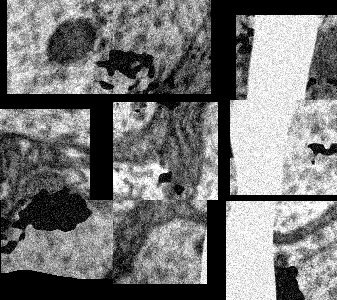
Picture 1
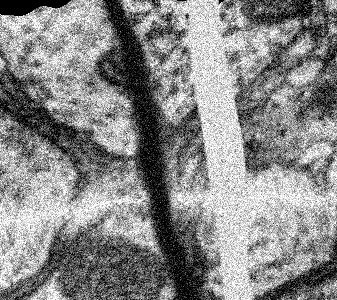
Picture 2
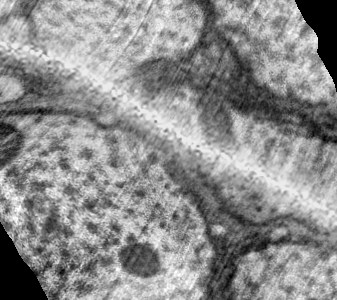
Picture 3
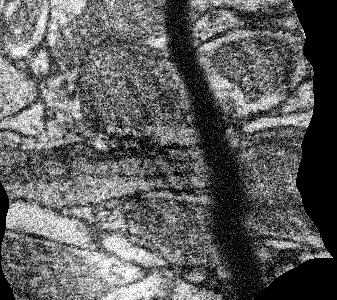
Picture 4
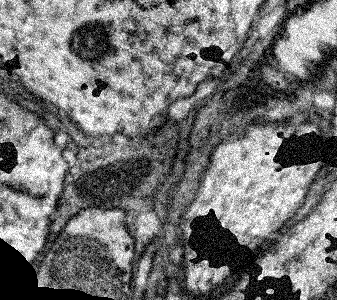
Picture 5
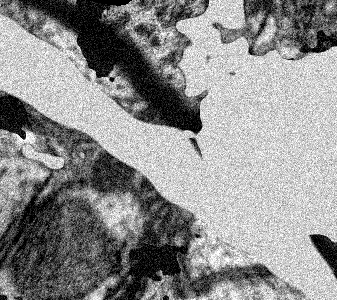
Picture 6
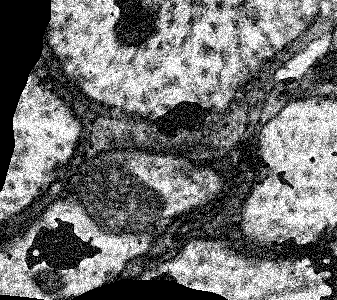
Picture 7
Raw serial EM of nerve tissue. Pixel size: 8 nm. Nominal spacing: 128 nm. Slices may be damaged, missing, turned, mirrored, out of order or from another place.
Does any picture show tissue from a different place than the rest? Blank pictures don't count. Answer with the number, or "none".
4

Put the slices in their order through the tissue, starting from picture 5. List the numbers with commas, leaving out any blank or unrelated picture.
5, 2, 6, 7, 1, 3

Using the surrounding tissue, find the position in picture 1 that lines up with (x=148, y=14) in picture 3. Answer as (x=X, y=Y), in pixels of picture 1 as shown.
(x=326, y=169)

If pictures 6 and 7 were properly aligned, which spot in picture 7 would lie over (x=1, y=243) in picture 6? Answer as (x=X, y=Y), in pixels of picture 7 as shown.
(x=42, y=190)

